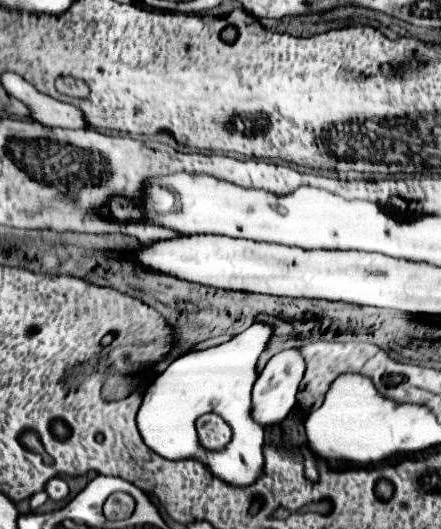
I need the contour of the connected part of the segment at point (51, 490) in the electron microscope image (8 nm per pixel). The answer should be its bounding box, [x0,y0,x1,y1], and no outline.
[45,478,69,500]

